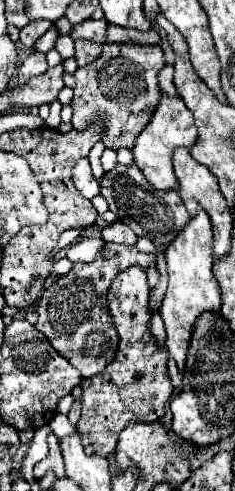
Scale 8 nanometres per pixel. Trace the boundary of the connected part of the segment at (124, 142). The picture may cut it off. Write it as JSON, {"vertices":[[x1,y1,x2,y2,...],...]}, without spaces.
{"vertices":[[104,44,102,54,74,72,74,100,72,100,72,126,76,130,90,128,92,114,104,114,102,126,102,142,108,148,132,148,136,134,140,134,140,126,148,122,148,114,152,114,152,106,160,96,158,88,158,72,166,64,164,52,160,46,140,46,140,44]]}

